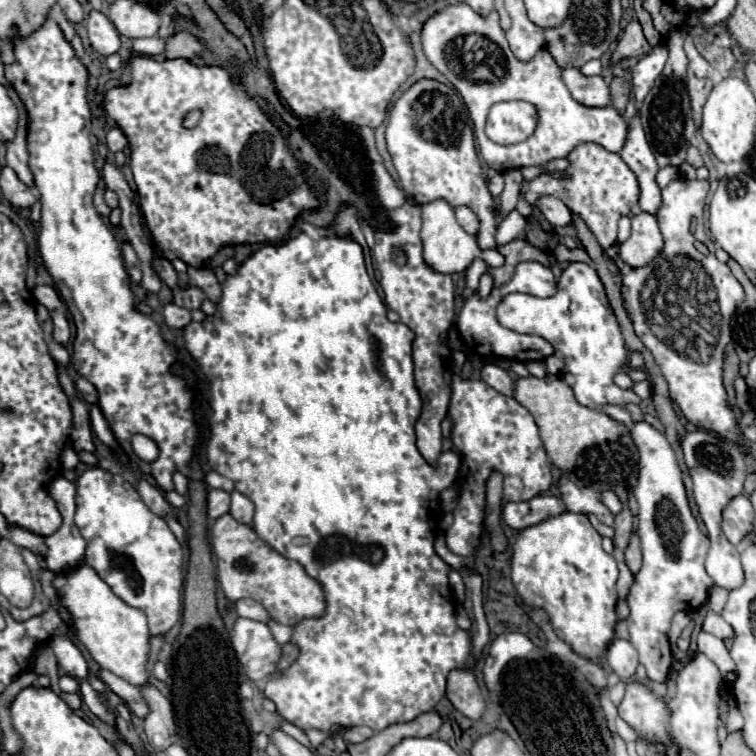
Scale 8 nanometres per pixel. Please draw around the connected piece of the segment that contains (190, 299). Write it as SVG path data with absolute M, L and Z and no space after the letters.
M187 288L187 290L173 290L175 292L175 304L183 306L187 310L195 310L205 300L205 294L199 288Z

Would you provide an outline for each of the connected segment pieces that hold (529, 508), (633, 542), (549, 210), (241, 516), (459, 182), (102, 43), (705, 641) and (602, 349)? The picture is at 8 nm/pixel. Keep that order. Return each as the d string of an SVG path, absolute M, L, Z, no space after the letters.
M535 496L525 502L505 504L503 520L513 530L523 530L561 512L565 512L565 504L559 496Z
M633 534L631 540L629 540L629 546L627 546L627 550L625 550L625 562L627 562L627 566L629 566L629 570L631 570L633 574L639 572L641 560L643 560L643 558L641 558L641 548L639 548L639 536Z
M545 196L541 200L537 200L537 206L543 210L545 218L557 228L565 228L565 226L573 226L573 214L571 210L555 196Z
M237 490L231 492L231 510L229 510L229 514L231 514L237 522L241 522L241 524L251 524L251 522L253 522L253 510L255 510L255 506L253 506L253 502L251 502L247 496L239 494Z
M417 80L387 110L385 140L395 170L399 174L401 188L413 202L427 204L437 198L443 198L451 206L469 206L479 216L479 248L497 248L505 256L505 264L501 268L489 268L495 286L503 286L519 262L535 260L545 266L551 264L551 258L547 254L543 254L523 238L517 238L505 246L495 246L495 202L487 190L481 164L477 160L467 106L463 104L457 90L437 80Z
M91 12L89 20L87 20L87 32L89 32L89 40L95 52L99 52L101 56L109 56L115 54L121 46L119 40L119 32L115 30L115 26L111 24L111 20L101 14L101 12Z
M699 632L697 646L699 646L699 652L703 652L707 658L711 658L717 664L723 678L735 678L737 676L737 674L733 674L735 672L735 662L731 660L729 650L725 648L723 640L719 640L717 636L713 636L709 632Z
M569 264L557 284L557 294L551 298L535 298L529 294L509 294L497 306L497 320L515 332L537 334L553 344L555 352L565 362L565 382L575 392L579 404L597 408L601 404L639 404L641 398L633 390L621 390L613 384L613 376L627 362L627 348L609 306L603 284L597 272L583 264Z

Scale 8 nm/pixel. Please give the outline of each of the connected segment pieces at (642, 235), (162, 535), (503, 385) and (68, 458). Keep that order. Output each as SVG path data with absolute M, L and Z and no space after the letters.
M639 212L631 218L631 236L619 244L621 260L631 266L649 264L663 248L663 236L657 226L657 218L647 212Z
M93 466L75 480L75 524L87 542L85 562L129 606L145 612L151 636L165 636L181 618L183 550L167 522L153 514L123 478Z
M487 364L481 370L481 380L487 382L491 388L495 388L499 394L511 396L513 394L513 378L499 366Z
M67 446L67 448L63 450L63 454L61 454L61 466L63 466L63 472L75 470L77 464L79 464L79 458L77 458L75 450L73 450L71 446Z

